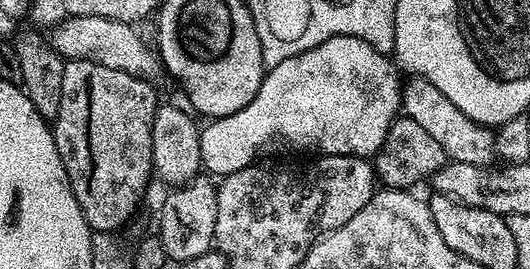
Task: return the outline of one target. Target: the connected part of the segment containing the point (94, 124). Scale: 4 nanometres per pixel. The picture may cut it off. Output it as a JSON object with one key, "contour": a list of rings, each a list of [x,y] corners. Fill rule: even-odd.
{"contour":[[[72,59],[65,62],[65,81],[61,81],[61,109],[59,115],[53,121],[55,133],[55,144],[57,153],[61,153],[61,161],[67,170],[67,180],[71,182],[73,193],[77,197],[77,205],[81,205],[81,213],[85,221],[91,226],[92,232],[118,232],[118,227],[123,227],[131,219],[131,214],[139,207],[143,194],[147,191],[147,182],[153,179],[153,168],[151,165],[151,146],[153,145],[153,117],[157,100],[152,84],[148,80],[138,76],[125,73],[121,69],[109,69],[105,65],[97,65],[93,61],[84,59]]]}

